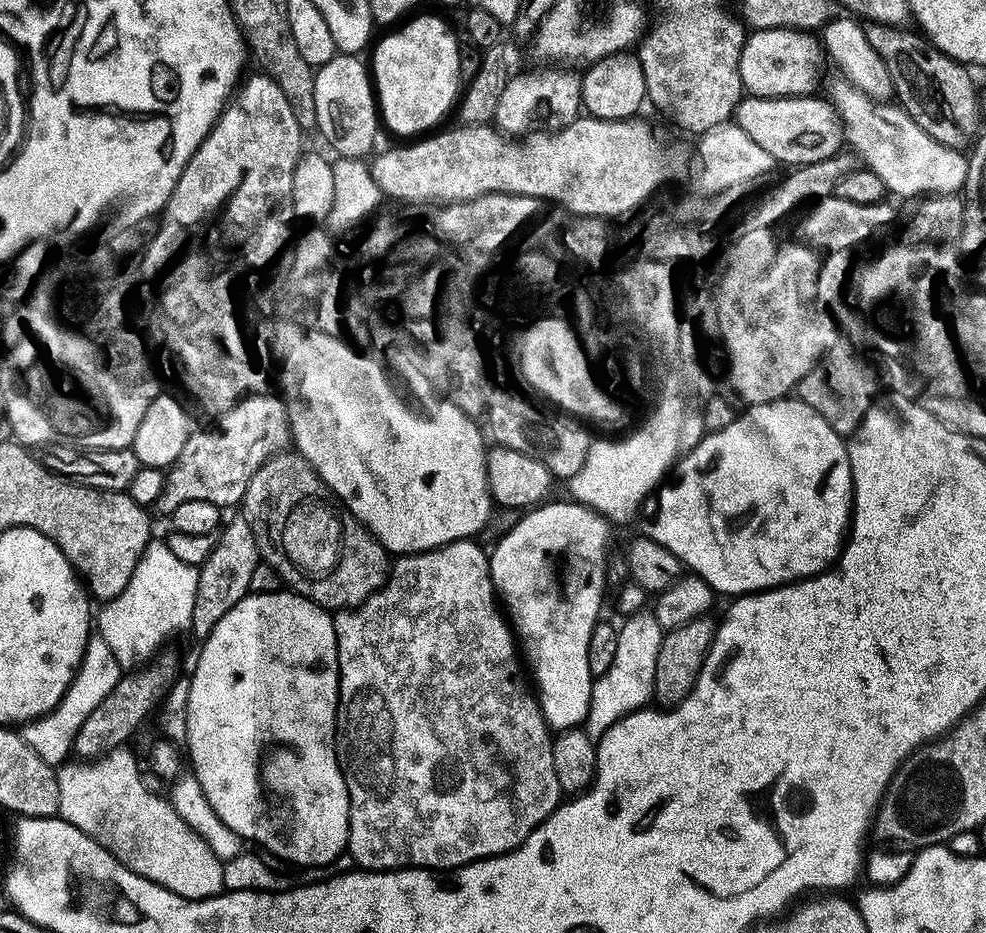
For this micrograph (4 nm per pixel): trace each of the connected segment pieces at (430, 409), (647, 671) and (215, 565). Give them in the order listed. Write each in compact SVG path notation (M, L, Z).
M313 331L304 345L302 359L299 361L299 364L301 363L300 404L293 403L290 408L291 443L295 451L303 456L306 462L310 462L310 466L320 475L320 480L332 491L337 501L347 508L354 519L359 520L372 533L373 538L392 554L429 552L446 546L450 542L479 537L479 532L487 526L488 519L492 516L492 508L494 509L494 501L486 478L488 454L486 443L484 444L485 433L482 428L480 433L480 428L476 425L479 423L473 417L467 416L451 395L443 396L440 393L435 378L428 373L429 357L427 355L424 357L419 347L408 347L412 348L392 348L384 357L371 356L368 352L359 352L354 345L347 344L342 337L335 336L332 332Z
M633 614L618 628L618 650L614 653L614 666L604 676L595 677L590 698L590 710L586 730L593 738L599 738L623 716L638 712L653 699L654 666L658 658L664 632L655 615Z
M237 514L232 521L225 523L222 528L224 537L215 541L215 548L206 557L204 564L199 566L198 594L194 594L194 614L190 632L197 638L203 638L214 630L214 626L224 615L230 614L242 597L249 595L250 578L256 564L261 563L260 551L254 542L254 534L250 530L247 519Z

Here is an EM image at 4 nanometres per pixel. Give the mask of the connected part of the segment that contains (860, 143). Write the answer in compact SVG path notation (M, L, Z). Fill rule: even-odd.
M837 78L828 84L827 99L836 108L840 120L844 124L844 138L847 147L860 156L863 167L868 168L878 178L882 178L885 189L903 198L923 197L925 194L956 194L964 187L964 179L968 173L968 156L961 149L942 146L910 114L896 102L872 100L862 90L858 90L849 80Z

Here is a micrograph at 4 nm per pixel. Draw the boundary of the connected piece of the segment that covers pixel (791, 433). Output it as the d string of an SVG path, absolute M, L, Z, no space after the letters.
M799 398L754 404L745 407L737 420L731 422L725 429L707 433L698 442L698 446L683 453L670 479L659 485L659 494L660 501L656 504L656 513L652 516L652 525L647 532L650 539L666 546L666 550L673 552L689 573L702 577L712 587L713 593L725 592L728 598L739 598L745 594L762 592L778 588L782 584L806 580L809 576L817 576L819 572L825 572L840 559L840 549L844 547L852 518L852 467L848 457L848 446L845 437L839 436L834 426L830 426L830 422L826 422L826 418L818 414L818 410L806 406L806 402L802 402Z

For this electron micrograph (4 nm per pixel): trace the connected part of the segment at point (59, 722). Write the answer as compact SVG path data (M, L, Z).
M99 634L89 635L84 656L80 659L70 686L64 691L64 697L56 703L51 712L23 725L24 741L36 751L38 758L53 766L67 761L73 755L76 735L78 730L82 730L82 722L86 722L86 718L90 718L90 713L98 707L98 702L102 702L102 698L106 698L110 690L114 690L121 675L120 663L114 658L114 654L110 654L110 646L106 646Z

